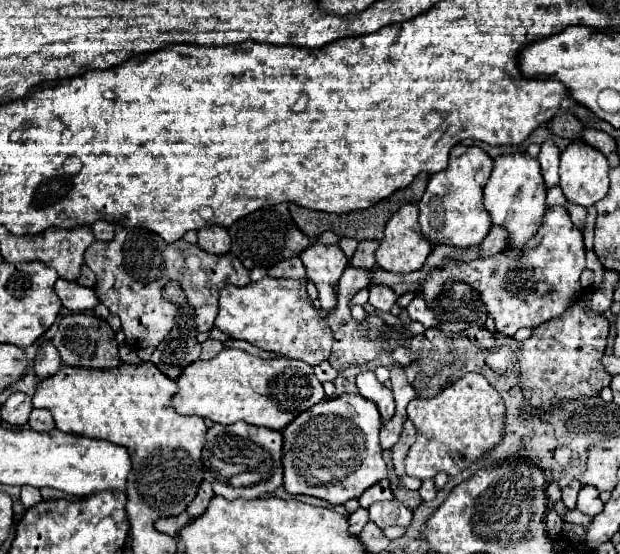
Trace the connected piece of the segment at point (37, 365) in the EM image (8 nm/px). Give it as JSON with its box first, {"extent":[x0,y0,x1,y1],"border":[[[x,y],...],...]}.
{"extent":[34,340,62,380],"border":[[[48,340],[42,342],[38,346],[36,358],[34,358],[34,372],[36,372],[36,376],[40,380],[44,380],[44,378],[54,376],[60,368],[62,368],[62,360],[60,360],[60,354],[54,348],[54,344],[48,342]]]}

